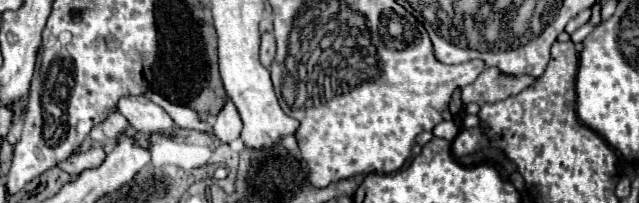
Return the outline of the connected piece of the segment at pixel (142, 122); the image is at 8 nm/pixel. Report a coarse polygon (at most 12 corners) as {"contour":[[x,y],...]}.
{"contour":[[146,96],[118,112],[142,134],[170,134],[174,120]]}

